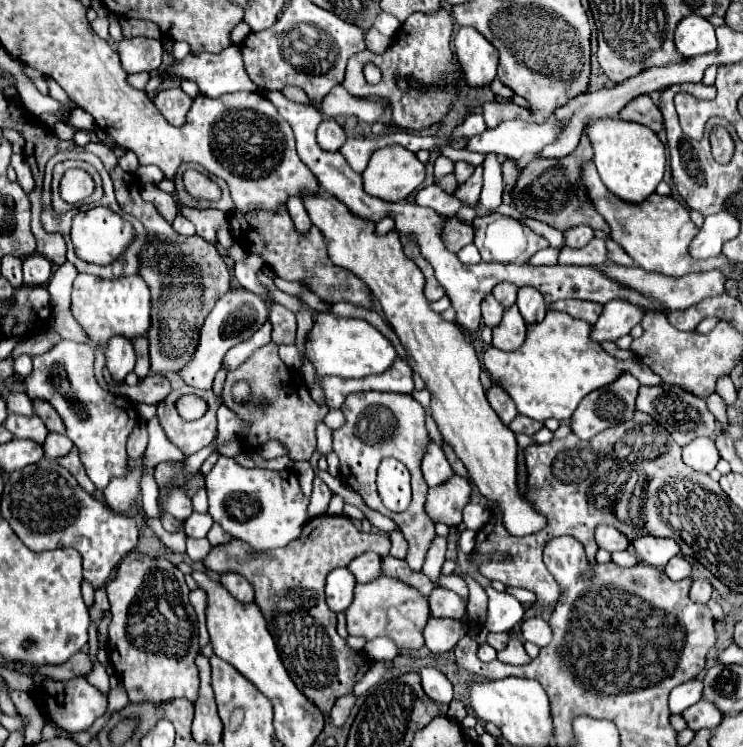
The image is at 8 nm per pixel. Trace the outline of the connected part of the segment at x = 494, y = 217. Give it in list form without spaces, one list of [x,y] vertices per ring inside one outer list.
[[[490,213],[486,217],[476,217],[474,219],[474,245],[478,247],[482,259],[486,263],[516,263],[516,265],[524,265],[528,261],[528,257],[532,257],[536,251],[550,247],[550,243],[536,235],[528,225],[524,225],[518,219],[512,217],[504,217],[500,213]]]

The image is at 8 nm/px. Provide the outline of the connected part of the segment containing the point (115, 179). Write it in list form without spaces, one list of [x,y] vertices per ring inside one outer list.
[[[92,141],[86,145],[86,151],[96,153],[104,167],[108,169],[118,205],[122,211],[134,215],[140,219],[150,237],[154,237],[152,245],[146,249],[142,255],[142,269],[140,275],[146,281],[146,285],[152,291],[152,327],[148,331],[148,341],[150,341],[150,365],[152,373],[164,373],[164,371],[178,371],[184,363],[190,361],[196,345],[198,345],[198,335],[200,327],[218,301],[218,297],[226,295],[230,291],[230,273],[228,267],[218,253],[218,249],[206,241],[200,235],[184,237],[172,229],[170,223],[166,223],[154,209],[152,203],[146,203],[140,197],[140,187],[138,187],[138,177],[134,173],[124,171],[118,165],[116,155],[112,153],[110,147],[106,147],[100,141]]]

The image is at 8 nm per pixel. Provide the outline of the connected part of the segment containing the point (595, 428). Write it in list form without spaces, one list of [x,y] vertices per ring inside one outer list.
[[[622,373],[622,377],[618,377],[618,381],[586,395],[582,399],[582,403],[578,405],[578,409],[574,411],[574,417],[572,417],[572,431],[580,437],[580,439],[592,439],[594,435],[598,435],[600,431],[608,429],[608,427],[614,427],[626,419],[632,419],[634,415],[634,401],[636,401],[636,395],[638,395],[638,379],[632,375],[632,373]]]

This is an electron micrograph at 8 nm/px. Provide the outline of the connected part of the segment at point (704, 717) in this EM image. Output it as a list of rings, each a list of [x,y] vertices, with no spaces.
[[[698,701],[696,705],[688,707],[682,717],[688,723],[688,729],[692,731],[700,731],[700,729],[714,729],[720,725],[722,721],[722,713],[708,701]]]

